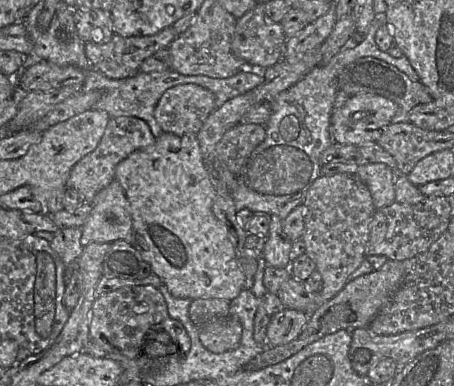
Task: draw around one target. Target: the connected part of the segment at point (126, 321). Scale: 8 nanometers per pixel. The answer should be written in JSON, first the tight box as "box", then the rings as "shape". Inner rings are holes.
{"box":[90,285,190,359],"shape":[[[132,285],[121,287],[103,294],[94,301],[90,336],[100,347],[108,352],[121,352],[130,359],[142,354],[146,336],[151,331],[165,330],[176,345],[177,352],[190,349],[190,338],[181,322],[169,316],[167,304],[162,292],[153,285]]]}

